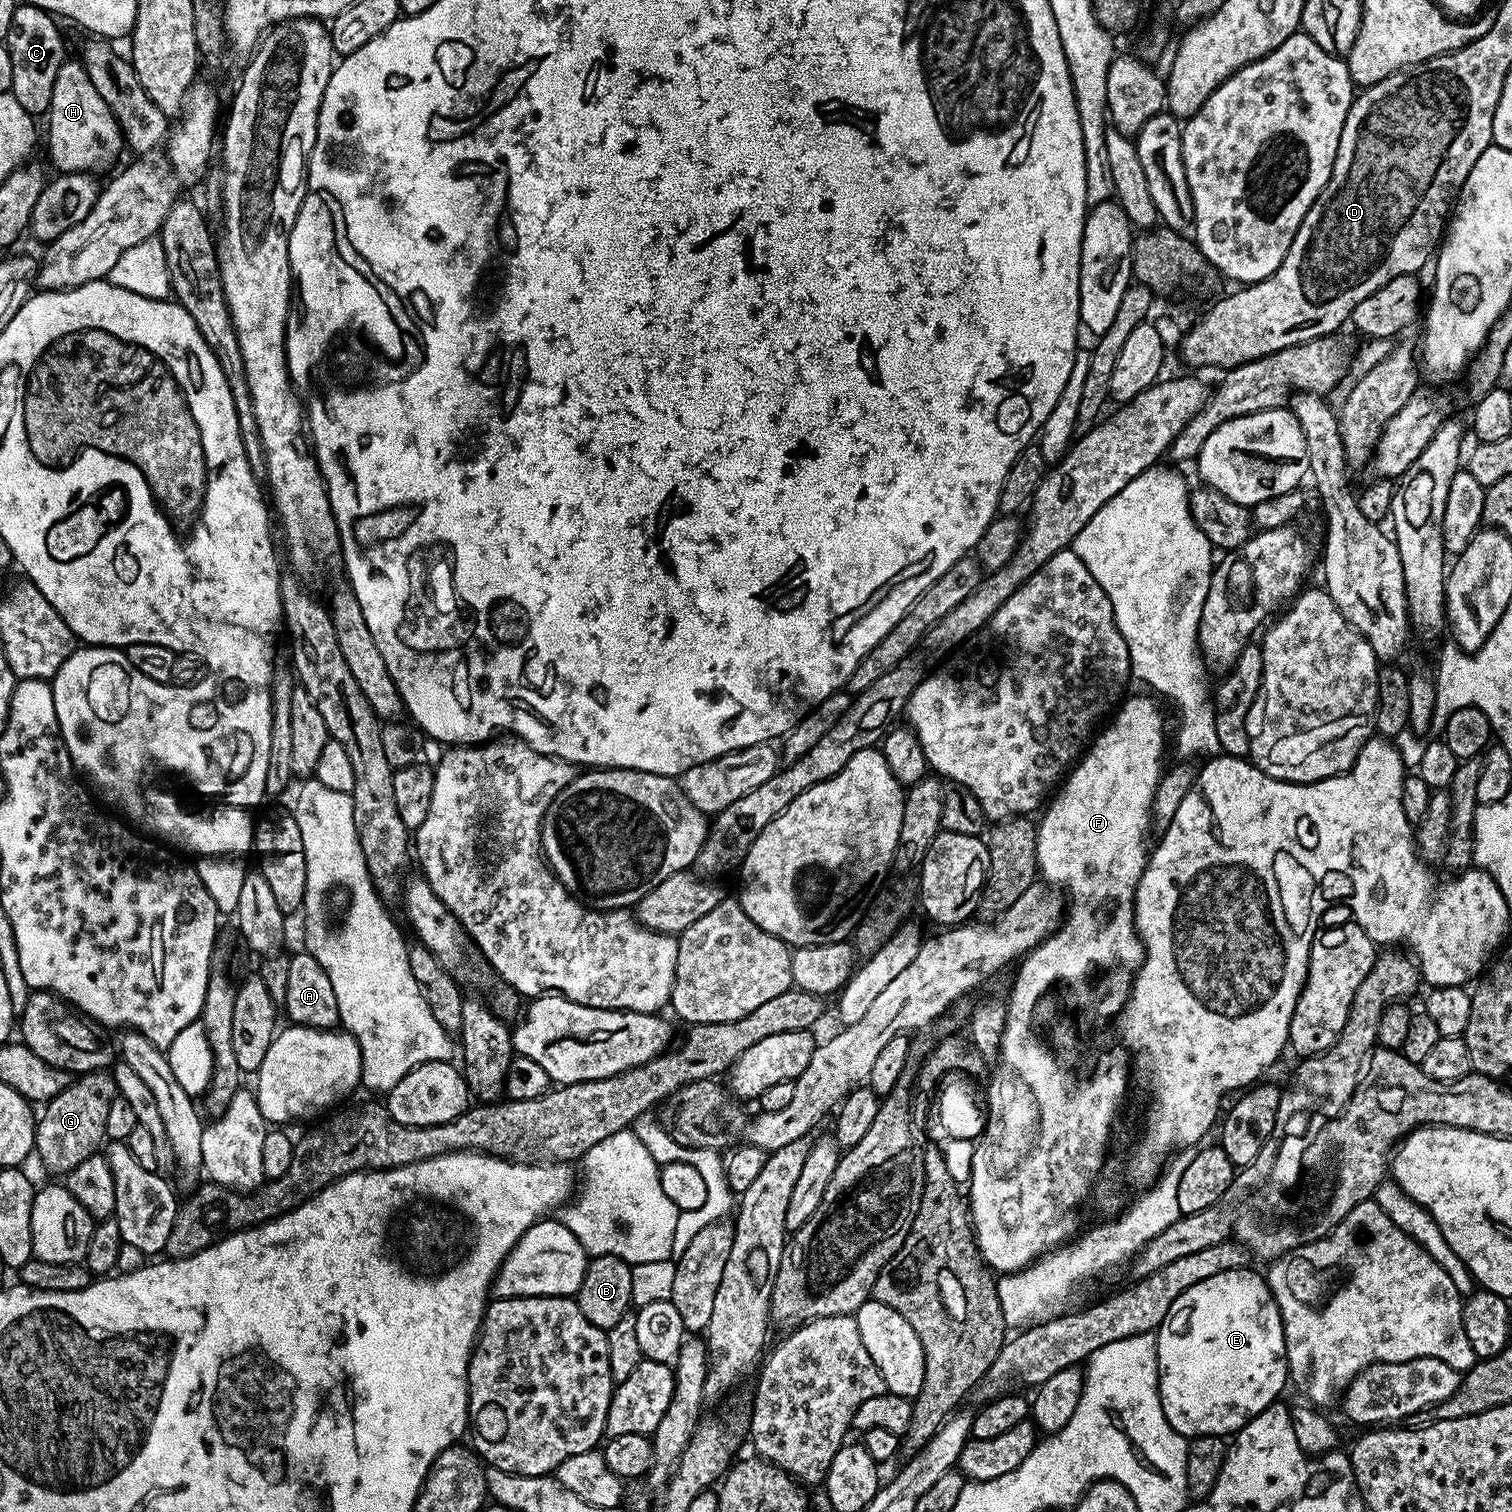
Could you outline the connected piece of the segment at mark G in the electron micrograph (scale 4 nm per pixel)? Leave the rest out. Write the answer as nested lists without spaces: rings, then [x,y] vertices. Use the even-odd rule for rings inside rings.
[[[111,1071],[85,1072],[77,1075],[68,1089],[43,1105],[44,1116],[36,1121],[35,1155],[52,1172],[66,1174],[74,1166],[97,1155],[106,1140],[106,1113],[118,1099],[116,1083]],[[100,1143],[101,1148],[100,1148]]]

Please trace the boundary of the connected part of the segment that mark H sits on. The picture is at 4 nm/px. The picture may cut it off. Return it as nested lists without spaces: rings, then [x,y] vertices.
[[[65,59],[63,66],[58,70],[58,78],[54,78],[54,90],[46,113],[47,120],[48,156],[52,159],[57,173],[91,172],[100,174],[103,168],[110,167],[119,158],[120,151],[125,151],[126,143],[123,133],[120,132],[120,126],[114,118],[110,106],[106,106],[106,102],[102,102],[102,94],[98,94],[98,90],[94,90],[94,82],[90,82],[79,59]]]

